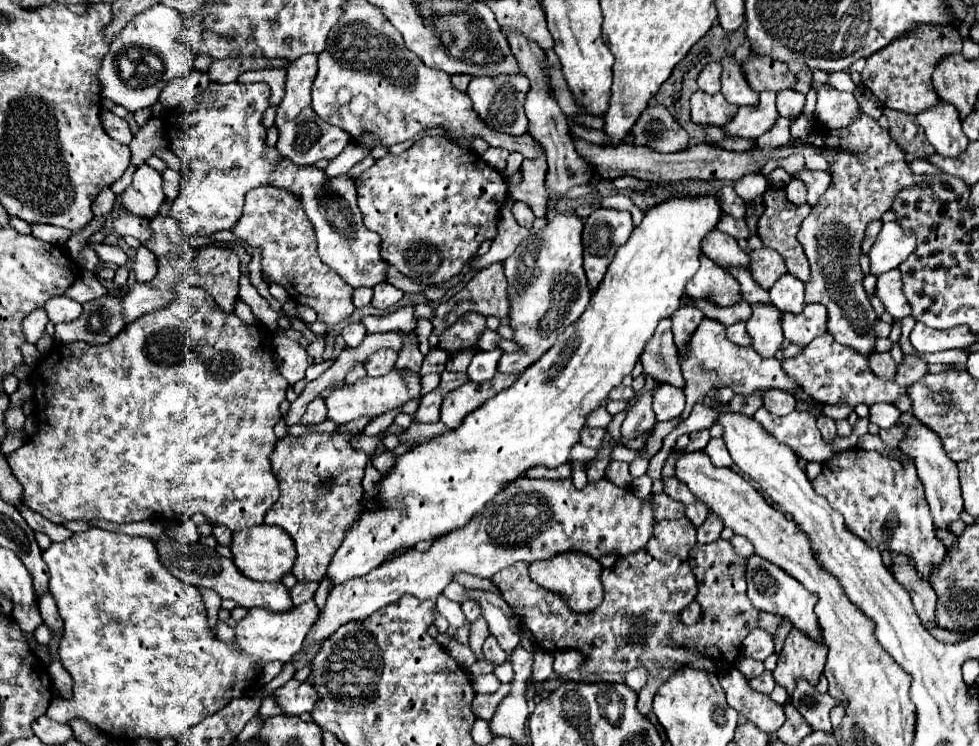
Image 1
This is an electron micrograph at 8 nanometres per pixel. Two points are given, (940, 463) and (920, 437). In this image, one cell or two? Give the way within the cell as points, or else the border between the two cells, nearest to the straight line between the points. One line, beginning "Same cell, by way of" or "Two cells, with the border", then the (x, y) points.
Same cell, by way of (929, 450)

